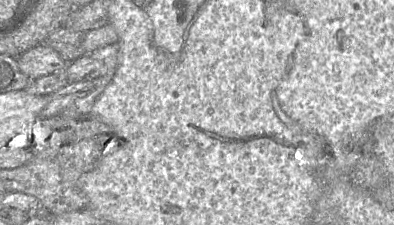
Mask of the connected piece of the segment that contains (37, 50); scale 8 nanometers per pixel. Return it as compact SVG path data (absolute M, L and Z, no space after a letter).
M44 42L21 54L17 60L20 70L32 80L63 71L68 65L56 50Z

